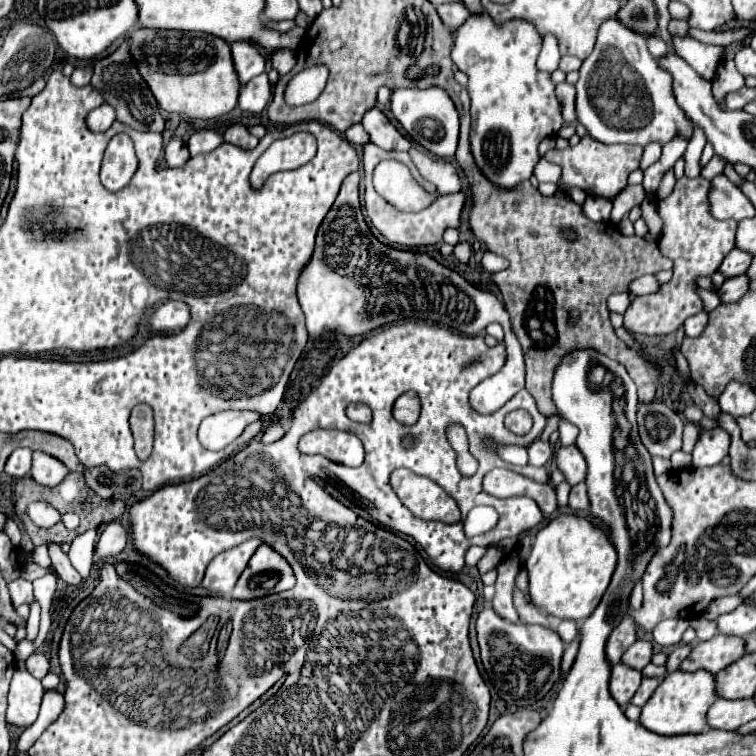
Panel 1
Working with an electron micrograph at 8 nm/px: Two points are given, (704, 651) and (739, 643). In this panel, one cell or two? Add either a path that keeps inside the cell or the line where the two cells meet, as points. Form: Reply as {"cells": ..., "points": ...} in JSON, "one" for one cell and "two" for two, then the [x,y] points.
{"cells":"one","points":[[721,649]]}

